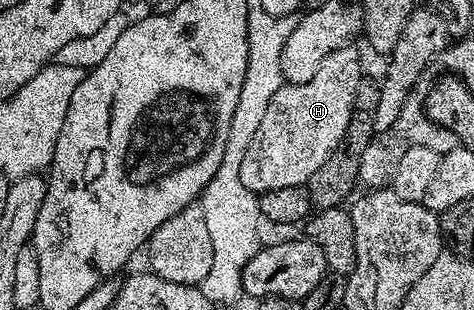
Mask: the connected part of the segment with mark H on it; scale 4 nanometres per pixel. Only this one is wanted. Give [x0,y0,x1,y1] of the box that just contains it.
[239,44,363,196]

